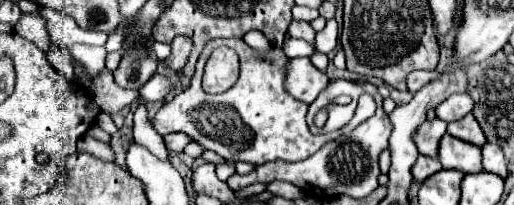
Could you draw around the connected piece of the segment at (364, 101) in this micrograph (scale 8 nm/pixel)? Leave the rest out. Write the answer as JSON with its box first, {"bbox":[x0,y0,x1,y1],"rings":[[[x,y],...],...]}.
{"bbox":[342,95,376,135],"rings":[[[362,95],[360,101],[358,101],[358,109],[356,109],[356,117],[350,121],[350,125],[342,131],[342,135],[348,135],[356,125],[360,125],[362,121],[366,121],[368,117],[372,117],[376,111],[376,103],[370,95]]]}

